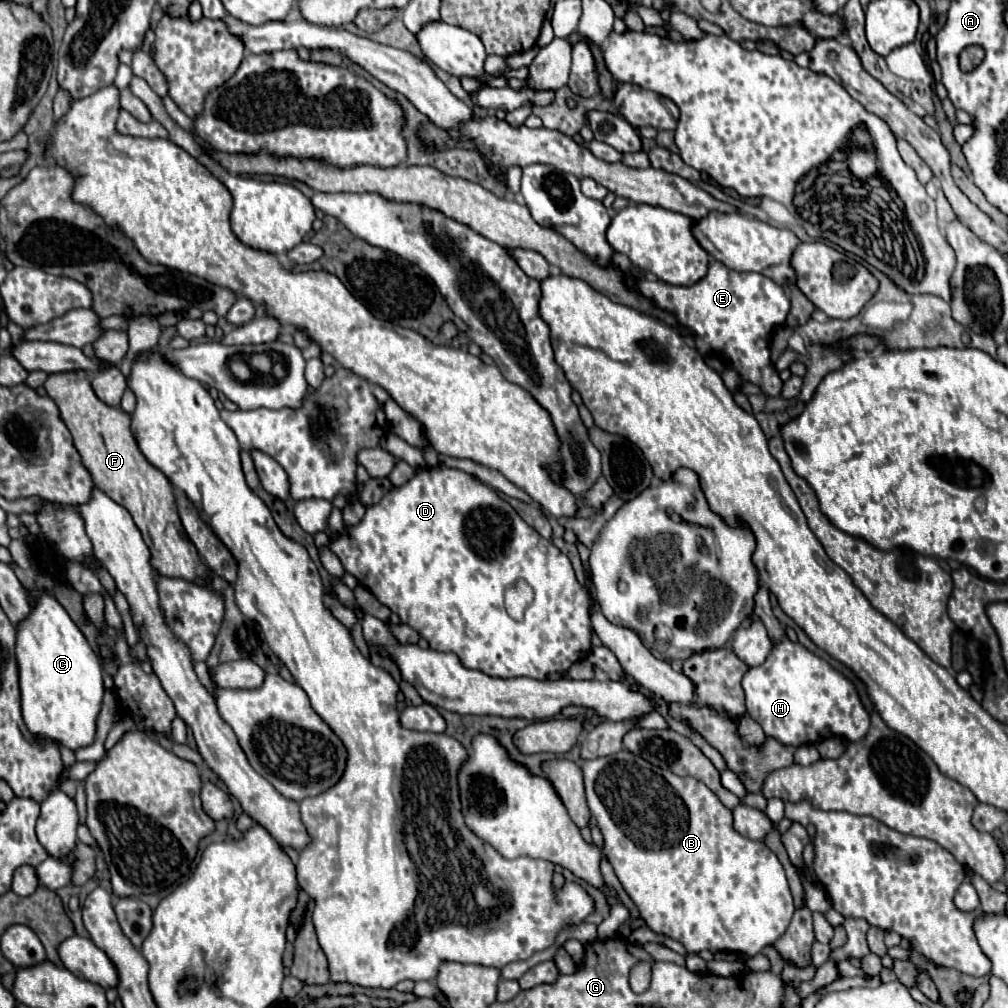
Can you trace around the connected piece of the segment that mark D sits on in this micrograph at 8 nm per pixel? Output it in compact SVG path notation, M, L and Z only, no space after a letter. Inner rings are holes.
M439 467L439 469L419 469L417 475L401 485L391 489L391 493L387 493L381 503L373 505L367 509L363 521L355 527L345 527L339 535L337 541L333 541L329 545L329 549L339 557L341 565L345 567L347 573L351 573L353 577L357 577L357 581L369 589L383 605L387 605L393 613L397 613L401 617L401 623L413 627L415 631L419 631L419 635L423 639L429 641L431 649L435 651L451 651L455 655L459 655L461 663L469 669L477 669L483 671L491 677L499 677L499 679L509 679L509 677L531 677L531 679L547 679L551 673L565 673L573 663L581 661L587 657L587 653L591 651L591 617L589 617L589 595L585 591L585 587L581 587L581 583L575 577L573 565L567 559L567 555L563 555L551 541L543 539L533 527L529 527L519 515L517 511L505 501L501 499L495 489L479 483L473 475L463 473L459 469L449 469L449 467ZM517 579L525 579L527 585L533 589L535 599L525 610L523 621L515 621L509 617L505 603L503 603L503 593L507 587L511 587Z

